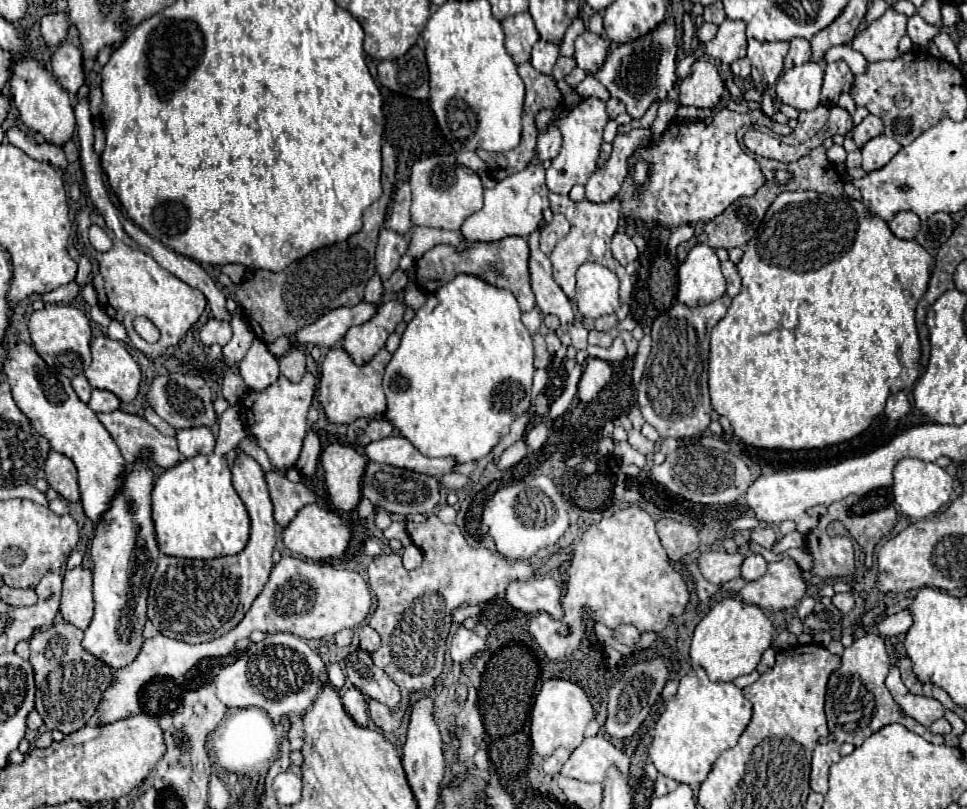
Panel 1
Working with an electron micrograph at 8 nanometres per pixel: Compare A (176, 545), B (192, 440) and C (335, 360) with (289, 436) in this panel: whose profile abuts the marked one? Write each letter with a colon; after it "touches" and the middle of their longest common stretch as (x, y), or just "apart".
A: touches (244, 419)
B: apart
C: touches (316, 387)

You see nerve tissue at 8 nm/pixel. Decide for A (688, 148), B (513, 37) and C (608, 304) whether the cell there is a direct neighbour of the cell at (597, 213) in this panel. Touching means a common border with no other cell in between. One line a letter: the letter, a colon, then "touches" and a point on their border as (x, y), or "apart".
A: touches (620, 207)
B: apart
C: touches (604, 266)

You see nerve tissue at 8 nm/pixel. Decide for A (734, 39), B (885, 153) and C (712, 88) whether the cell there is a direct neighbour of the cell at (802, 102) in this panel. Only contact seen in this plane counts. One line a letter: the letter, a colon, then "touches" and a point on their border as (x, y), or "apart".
A: apart
B: apart
C: apart

